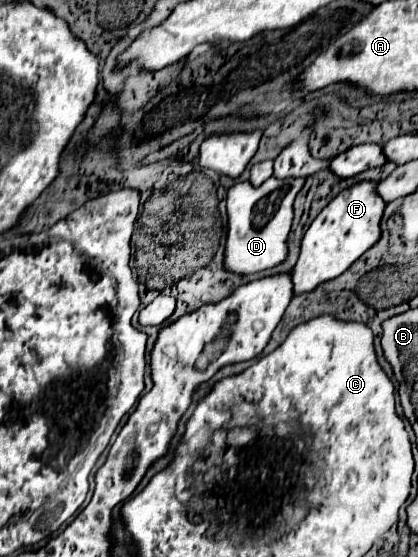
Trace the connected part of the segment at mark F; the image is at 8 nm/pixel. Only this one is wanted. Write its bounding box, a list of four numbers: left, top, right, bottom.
[293,180,385,294]

